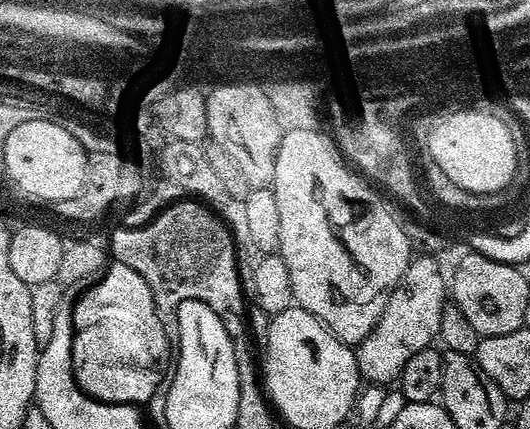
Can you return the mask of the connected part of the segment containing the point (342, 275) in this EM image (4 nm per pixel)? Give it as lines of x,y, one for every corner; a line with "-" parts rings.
294,129
285,130
280,136
270,184
274,201
278,201
278,254
286,261
286,269
290,269
295,306
318,317
318,321
326,324
343,343
359,345
378,325
392,290
404,282
414,252
401,220
392,216
391,209
375,191
376,187
359,179
360,175
342,158
337,144
322,132
320,129

